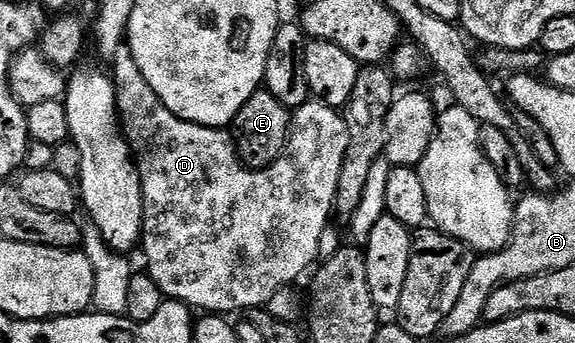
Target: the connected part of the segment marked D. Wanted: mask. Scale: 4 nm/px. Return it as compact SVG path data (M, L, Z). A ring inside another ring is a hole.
M123 49L111 60L111 78L117 84L117 113L121 121L121 130L125 132L125 140L129 142L130 152L136 162L137 172L141 178L141 192L143 193L143 229L141 230L140 246L145 247L145 263L147 273L159 285L166 300L184 303L190 309L196 309L201 313L233 313L229 311L242 311L248 313L254 309L264 308L269 304L275 293L296 284L295 281L308 269L318 262L317 250L319 249L319 237L323 237L325 228L330 226L337 201L337 186L339 185L339 173L343 169L343 161L347 157L347 145L349 144L349 130L345 124L345 116L338 108L329 107L325 103L310 101L296 108L291 115L289 128L289 144L286 145L283 154L274 161L270 167L250 169L244 166L237 157L237 147L233 144L232 134L228 130L216 127L204 127L191 121L183 121L147 85L147 77L139 73L139 65L135 65L135 57L127 49Z

